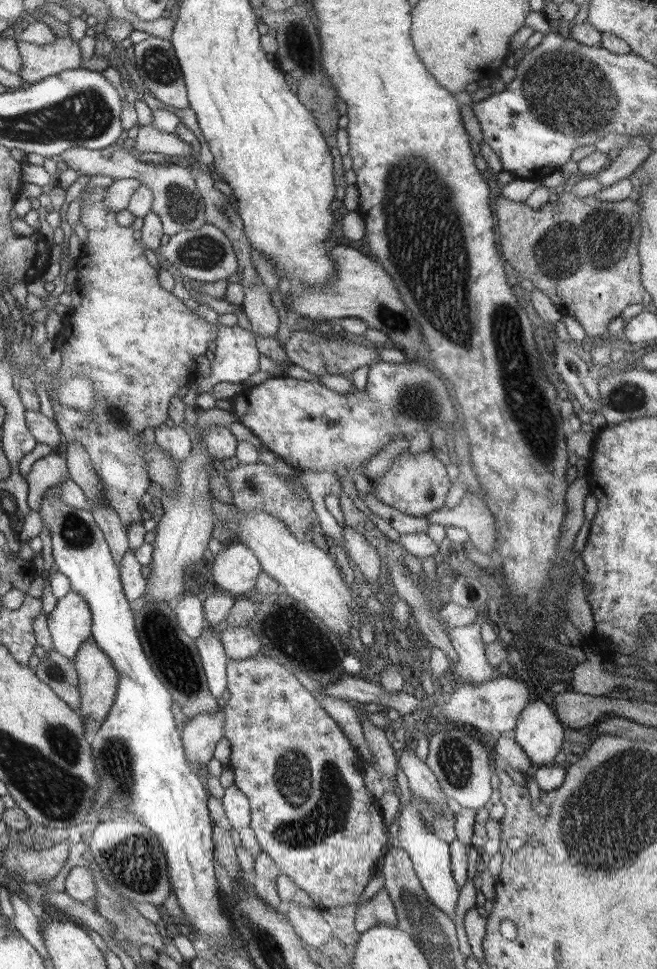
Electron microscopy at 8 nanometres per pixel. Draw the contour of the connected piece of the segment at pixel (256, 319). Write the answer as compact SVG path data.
M260 279L256 284L243 288L243 294L244 298L240 308L243 317L248 319L252 334L263 338L273 336L279 328L279 318Z

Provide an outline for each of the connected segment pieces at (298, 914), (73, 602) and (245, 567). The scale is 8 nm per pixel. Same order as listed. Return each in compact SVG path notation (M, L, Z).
M287 902L282 910L295 934L309 946L317 949L330 940L330 926L317 908L305 908L295 902Z
M69 589L46 618L52 650L73 660L77 648L90 638L91 623L87 603Z
M232 543L227 549L220 549L212 562L212 578L214 587L219 591L235 597L243 597L246 592L255 590L255 579L262 572L260 564L247 547L241 543Z

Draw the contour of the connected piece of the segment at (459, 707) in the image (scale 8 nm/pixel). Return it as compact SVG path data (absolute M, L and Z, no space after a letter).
M500 676L485 682L463 683L453 690L449 698L441 700L439 712L442 712L448 720L465 722L465 724L471 724L479 730L505 732L505 730L515 728L520 712L529 703L529 692L525 683L511 677Z

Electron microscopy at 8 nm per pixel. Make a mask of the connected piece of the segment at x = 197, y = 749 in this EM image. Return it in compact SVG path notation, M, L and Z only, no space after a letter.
M222 709L213 714L206 712L188 719L179 730L183 754L192 770L211 760L215 744L223 736L223 719Z

